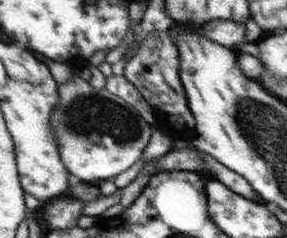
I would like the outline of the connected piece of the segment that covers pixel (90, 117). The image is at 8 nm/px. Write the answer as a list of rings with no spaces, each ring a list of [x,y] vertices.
[[[77,66],[74,67],[73,78],[67,84],[58,84],[59,102],[56,107],[53,107],[50,116],[52,134],[58,144],[61,162],[73,180],[87,183],[97,183],[105,179],[113,180],[141,158],[144,148],[153,136],[151,124],[141,116],[134,106],[119,96],[111,94],[107,89],[89,91],[86,81],[80,78],[76,71]]]

